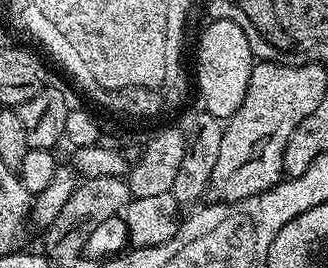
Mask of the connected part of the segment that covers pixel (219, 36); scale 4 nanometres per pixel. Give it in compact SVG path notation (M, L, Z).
M210 19L208 23L209 25L202 30L201 37L197 40L197 92L201 95L200 107L217 120L225 122L235 114L235 110L239 110L243 102L243 94L247 94L247 82L251 82L255 57L247 42L247 34L243 34L243 30L235 26L235 22Z

